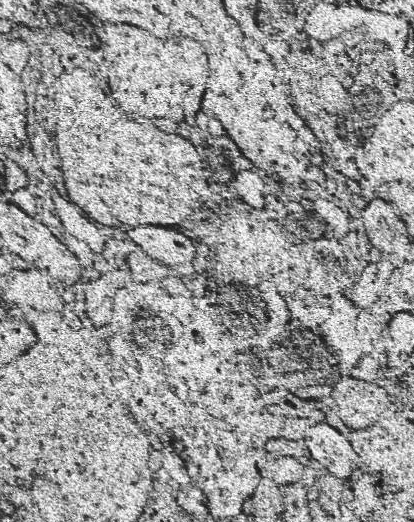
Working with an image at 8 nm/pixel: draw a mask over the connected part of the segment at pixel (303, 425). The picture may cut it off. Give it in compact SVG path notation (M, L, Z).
M296 417L282 419L284 437L290 441L304 441L304 435L308 433L308 429L310 429L310 423L304 419L296 419Z

